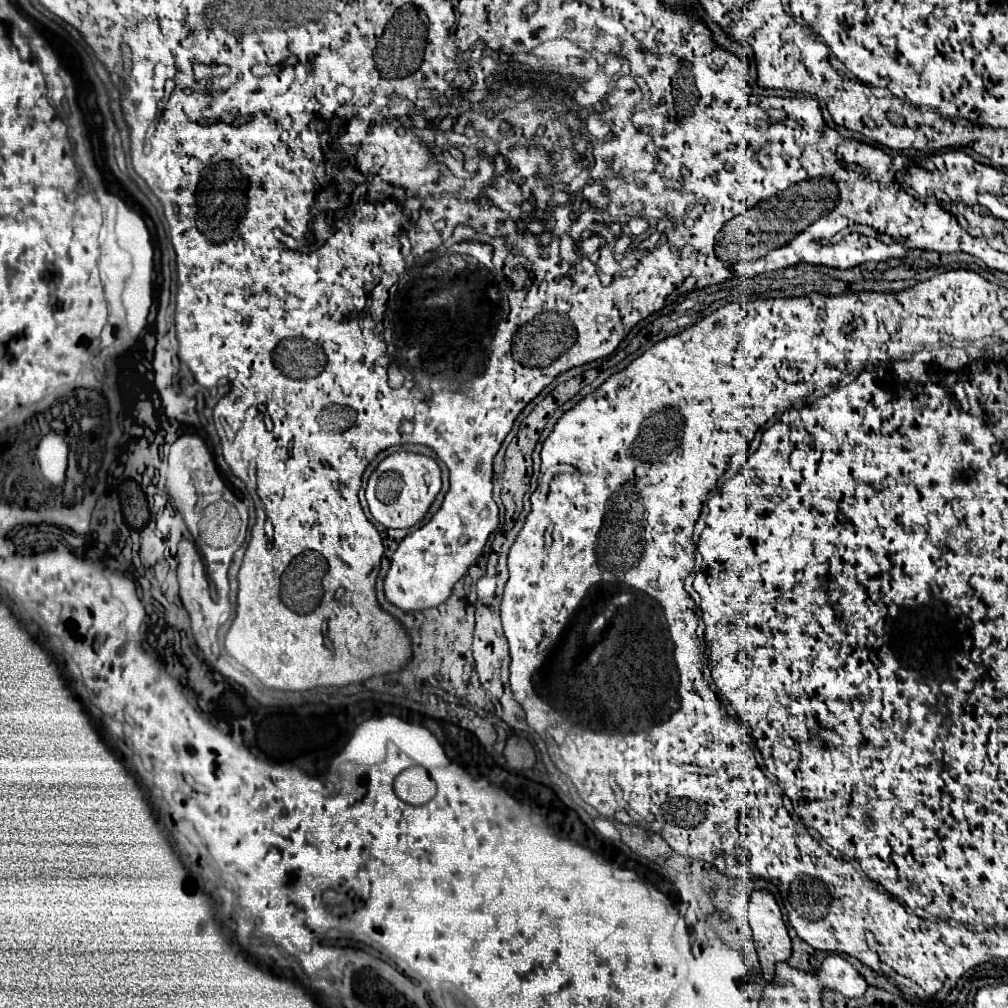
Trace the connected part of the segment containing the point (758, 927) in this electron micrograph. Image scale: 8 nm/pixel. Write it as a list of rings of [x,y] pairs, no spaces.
[[[753,890],[749,900],[749,924],[767,982],[773,980],[775,964],[791,956],[791,940],[775,898],[767,890]]]

